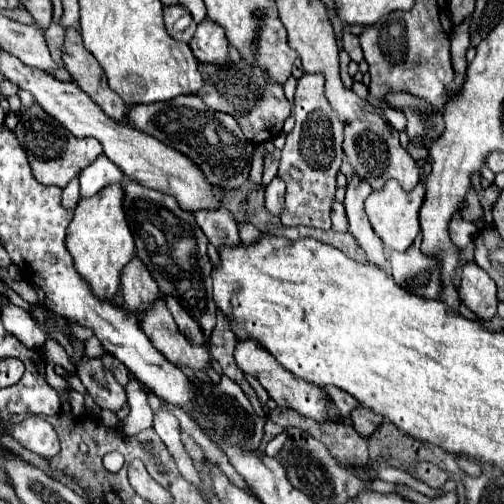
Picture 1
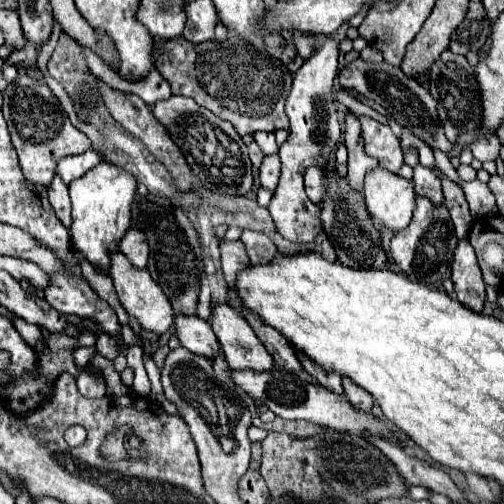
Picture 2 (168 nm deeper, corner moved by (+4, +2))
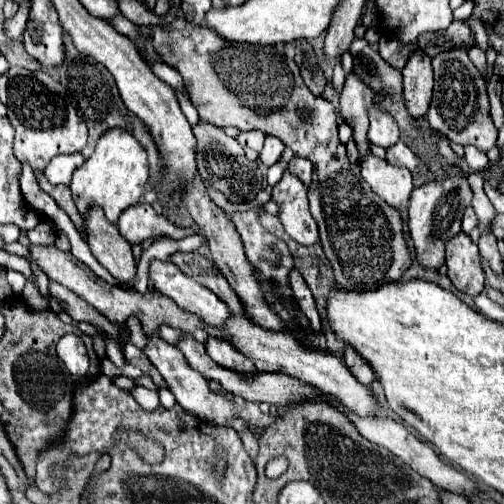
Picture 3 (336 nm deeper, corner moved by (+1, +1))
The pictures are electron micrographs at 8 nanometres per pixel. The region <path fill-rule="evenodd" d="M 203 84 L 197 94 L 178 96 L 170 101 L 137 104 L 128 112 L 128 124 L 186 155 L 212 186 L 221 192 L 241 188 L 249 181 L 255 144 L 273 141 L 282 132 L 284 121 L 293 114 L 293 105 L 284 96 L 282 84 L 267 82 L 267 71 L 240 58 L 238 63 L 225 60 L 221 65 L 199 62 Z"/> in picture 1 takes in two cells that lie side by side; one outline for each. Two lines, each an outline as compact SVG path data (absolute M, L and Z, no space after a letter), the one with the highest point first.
M240 58L238 63L225 60L221 65L199 62L199 72L203 84L201 90L197 91L198 97L212 111L231 115L252 144L276 139L282 132L284 121L293 114L293 105L284 96L283 85L267 82L267 71L262 66L251 65Z
M197 94L134 105L128 112L128 124L186 155L206 176L208 183L221 192L241 188L249 181L255 144L247 141L231 115L212 111Z

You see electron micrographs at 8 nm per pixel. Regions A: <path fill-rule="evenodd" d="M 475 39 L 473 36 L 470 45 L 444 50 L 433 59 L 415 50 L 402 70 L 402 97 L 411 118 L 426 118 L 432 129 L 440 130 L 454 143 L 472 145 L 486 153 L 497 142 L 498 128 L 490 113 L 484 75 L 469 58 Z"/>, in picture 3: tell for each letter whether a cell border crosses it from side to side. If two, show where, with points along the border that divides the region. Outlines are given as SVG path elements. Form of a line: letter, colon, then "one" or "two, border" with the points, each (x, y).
A: two, border (432, 59), (430, 63), (433, 73), (433, 87), (426, 117)

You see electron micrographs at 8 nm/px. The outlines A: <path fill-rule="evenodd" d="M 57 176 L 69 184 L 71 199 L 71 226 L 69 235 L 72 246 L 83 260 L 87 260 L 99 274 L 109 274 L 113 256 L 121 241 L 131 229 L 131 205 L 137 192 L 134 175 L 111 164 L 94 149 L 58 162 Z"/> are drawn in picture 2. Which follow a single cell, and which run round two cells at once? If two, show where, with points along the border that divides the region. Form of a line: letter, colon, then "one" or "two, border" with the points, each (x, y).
A: two, border (104, 159), (86, 172), (69, 184)

